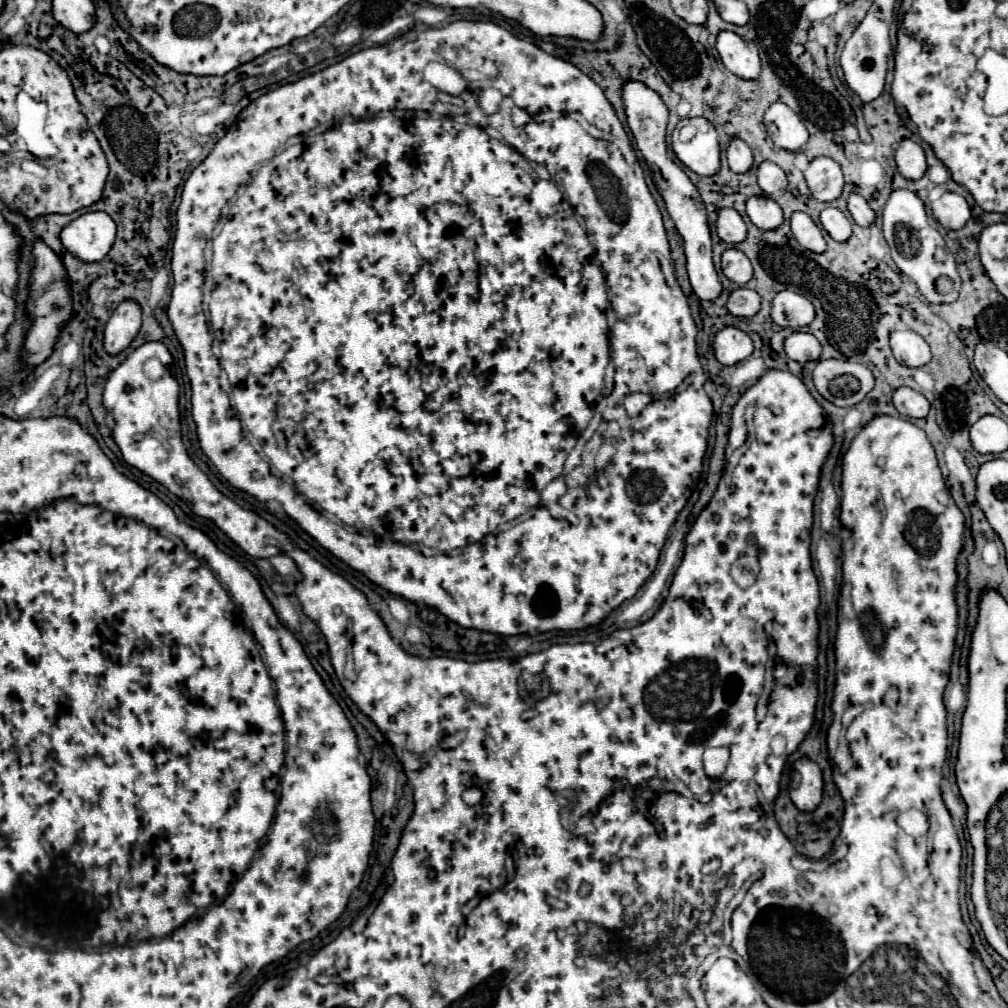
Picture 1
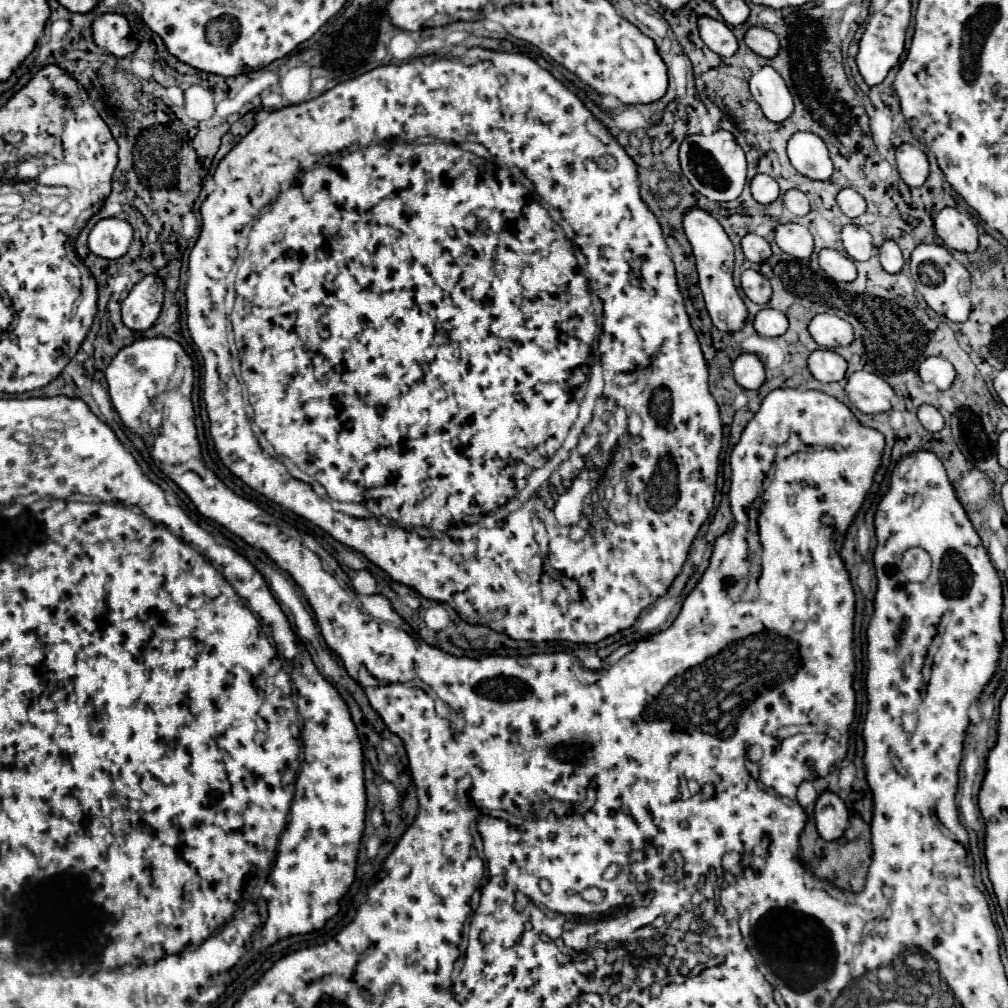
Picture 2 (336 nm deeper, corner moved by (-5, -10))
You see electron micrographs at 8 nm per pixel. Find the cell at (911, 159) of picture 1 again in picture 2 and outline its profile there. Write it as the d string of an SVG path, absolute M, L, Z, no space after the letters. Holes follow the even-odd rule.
M901 144L897 148L897 170L905 184L923 186L929 174L929 162L925 152L911 144Z

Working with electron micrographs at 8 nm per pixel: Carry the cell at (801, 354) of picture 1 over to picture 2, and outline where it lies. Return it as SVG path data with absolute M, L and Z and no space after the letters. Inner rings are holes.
M821 348L809 356L809 370L823 384L839 382L845 378L847 362L837 352Z

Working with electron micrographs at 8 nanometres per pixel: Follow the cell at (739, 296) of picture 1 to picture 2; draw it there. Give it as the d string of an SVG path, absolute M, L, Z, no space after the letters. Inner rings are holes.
M763 308L757 316L755 316L755 322L753 322L755 330L765 336L765 338L777 338L777 336L783 336L789 328L789 322L787 322L787 316L783 312L777 312L777 310L771 310L771 308Z

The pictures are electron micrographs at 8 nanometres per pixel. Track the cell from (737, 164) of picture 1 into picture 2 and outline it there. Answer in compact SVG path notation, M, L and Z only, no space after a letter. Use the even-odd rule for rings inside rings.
M757 174L751 182L751 194L759 204L771 204L779 198L779 184L765 174Z

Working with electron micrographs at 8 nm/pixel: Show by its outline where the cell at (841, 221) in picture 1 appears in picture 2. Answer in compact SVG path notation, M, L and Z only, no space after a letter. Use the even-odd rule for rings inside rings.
M847 224L841 232L841 240L853 260L869 260L873 256L873 238L865 228Z

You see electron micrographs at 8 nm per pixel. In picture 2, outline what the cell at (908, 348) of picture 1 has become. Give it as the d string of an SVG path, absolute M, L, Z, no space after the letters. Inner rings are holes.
M931 356L919 366L919 376L923 382L931 382L939 390L947 390L955 380L955 368L945 358Z

